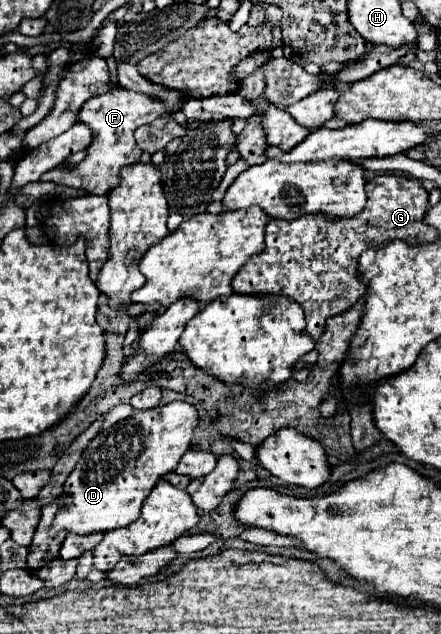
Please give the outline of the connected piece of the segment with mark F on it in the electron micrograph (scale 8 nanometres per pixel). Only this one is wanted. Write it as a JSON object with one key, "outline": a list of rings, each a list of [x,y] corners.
{"outline":[[[120,88],[120,92],[108,92],[104,96],[94,96],[80,110],[80,122],[88,124],[94,130],[94,144],[88,146],[86,158],[70,172],[54,168],[54,170],[48,170],[40,180],[64,184],[64,186],[72,186],[72,188],[82,188],[90,194],[108,194],[112,190],[112,186],[118,182],[120,168],[140,160],[142,150],[138,148],[138,144],[134,140],[134,130],[138,126],[144,126],[160,116],[168,116],[168,114],[170,114],[170,110],[158,98],[148,96],[144,92]]]}

